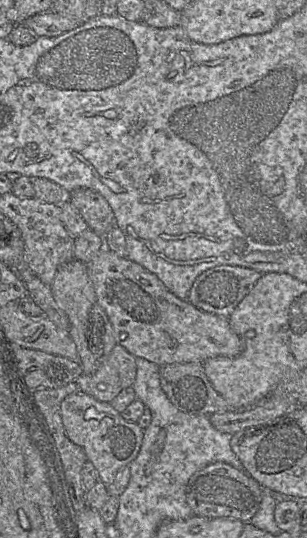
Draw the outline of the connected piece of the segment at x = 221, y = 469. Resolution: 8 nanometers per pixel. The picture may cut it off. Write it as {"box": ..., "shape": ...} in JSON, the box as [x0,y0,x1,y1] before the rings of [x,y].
{"box":[186,462,263,522],"shape":[[[214,462],[196,471],[186,486],[186,501],[193,516],[206,518],[234,518],[249,522],[259,509],[263,497],[262,486],[247,472],[224,462]]]}

